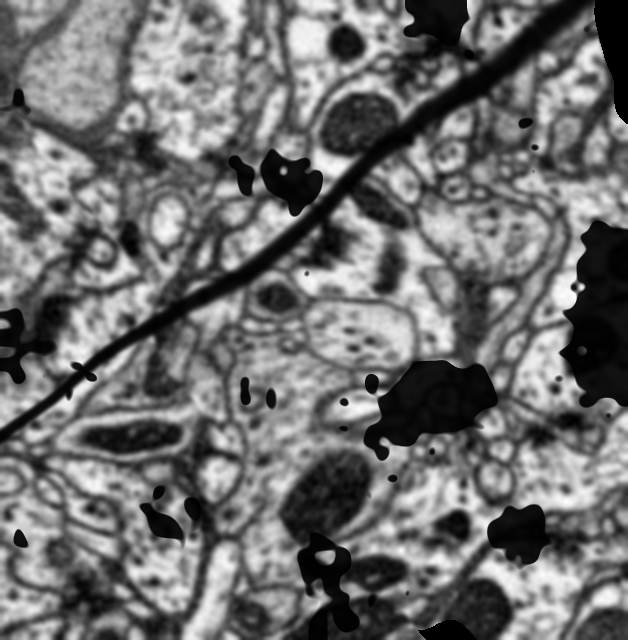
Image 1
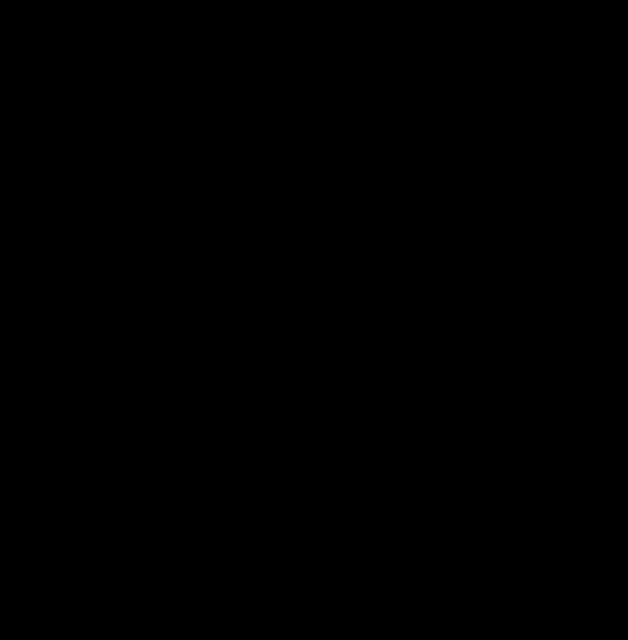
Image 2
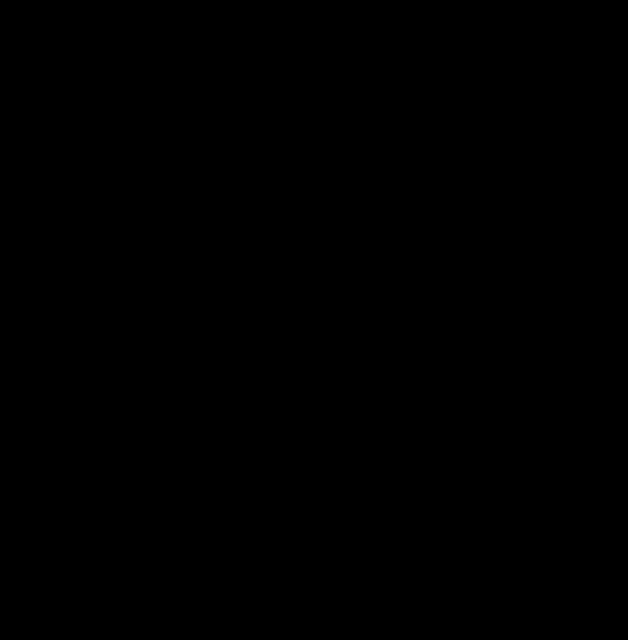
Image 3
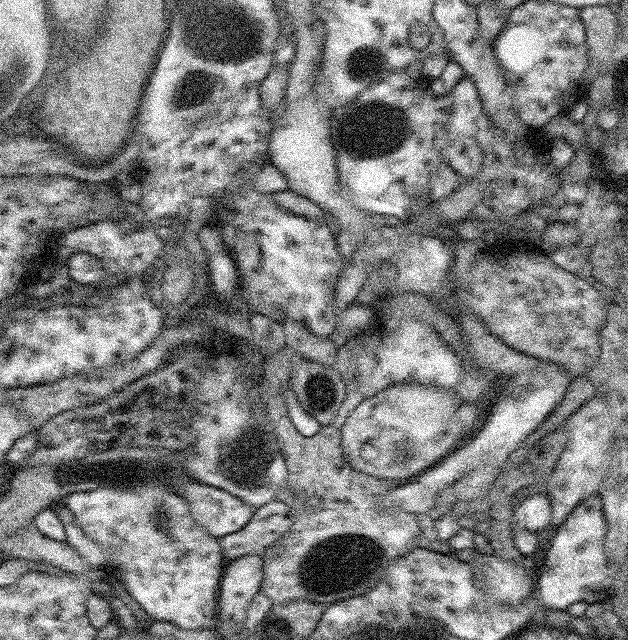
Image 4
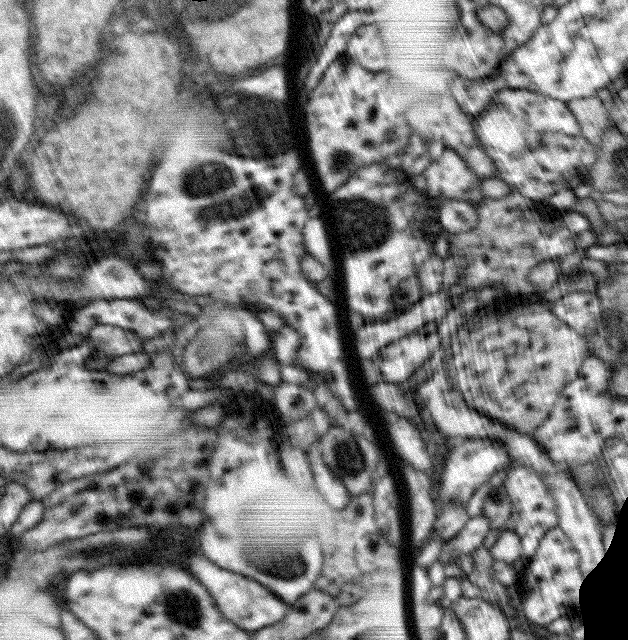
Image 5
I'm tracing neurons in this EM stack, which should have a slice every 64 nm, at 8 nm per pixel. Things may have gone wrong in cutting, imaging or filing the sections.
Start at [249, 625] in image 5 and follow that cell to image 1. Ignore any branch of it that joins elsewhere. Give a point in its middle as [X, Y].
[215, 480]

